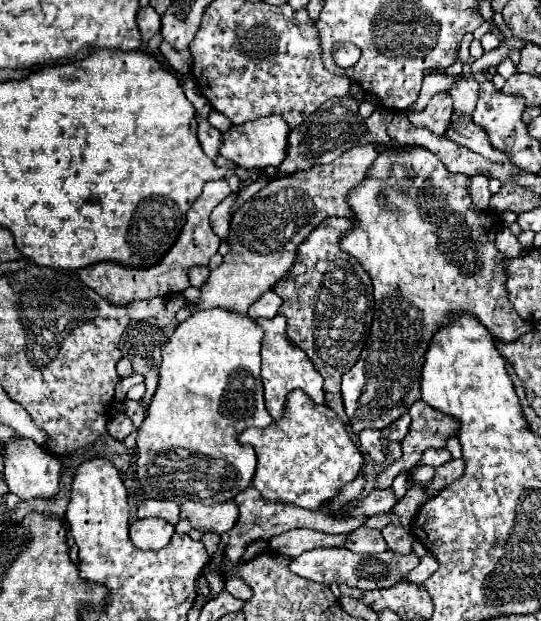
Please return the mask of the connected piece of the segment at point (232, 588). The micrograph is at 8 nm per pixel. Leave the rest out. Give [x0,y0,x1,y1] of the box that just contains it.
[225,577,253,601]

